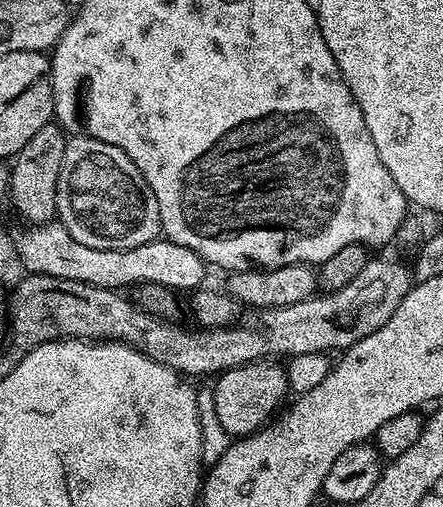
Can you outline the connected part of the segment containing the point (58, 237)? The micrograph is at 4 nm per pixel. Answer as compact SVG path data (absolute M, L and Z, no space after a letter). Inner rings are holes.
M61 224L33 227L18 242L18 258L31 274L43 274L60 280L76 280L100 288L121 291L122 286L155 282L175 292L193 292L203 285L207 263L192 248L184 248L169 240L155 240L131 250L93 250L80 244Z

